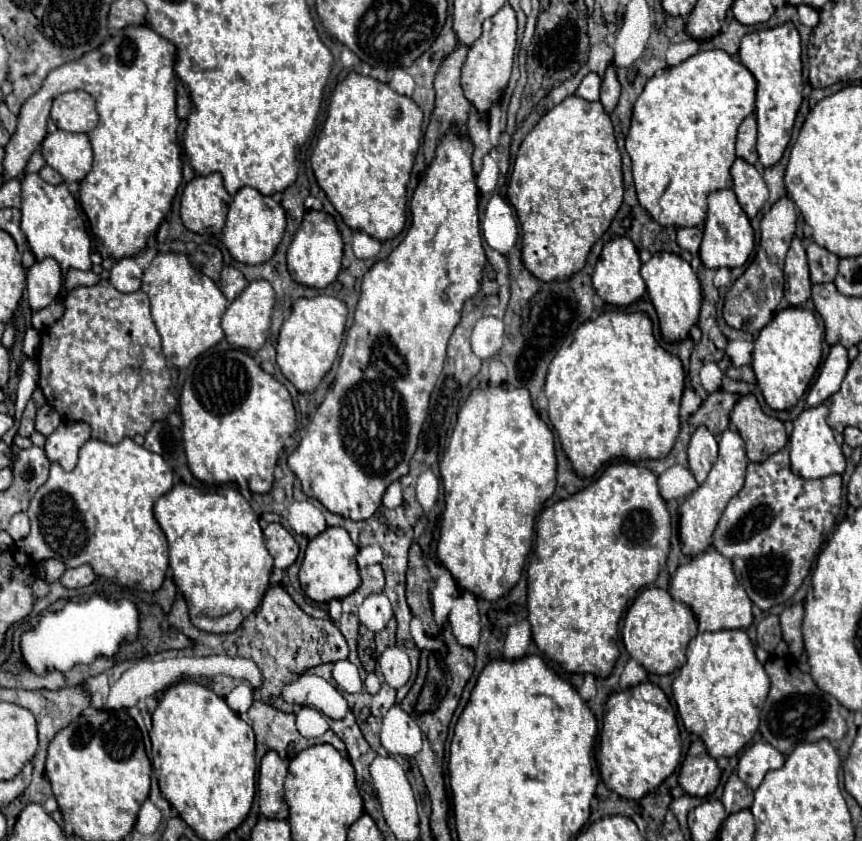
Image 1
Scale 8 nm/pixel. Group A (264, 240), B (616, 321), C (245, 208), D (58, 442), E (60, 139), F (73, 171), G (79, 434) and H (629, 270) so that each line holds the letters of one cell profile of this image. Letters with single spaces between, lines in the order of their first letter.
A C
B
D G
E F
H

